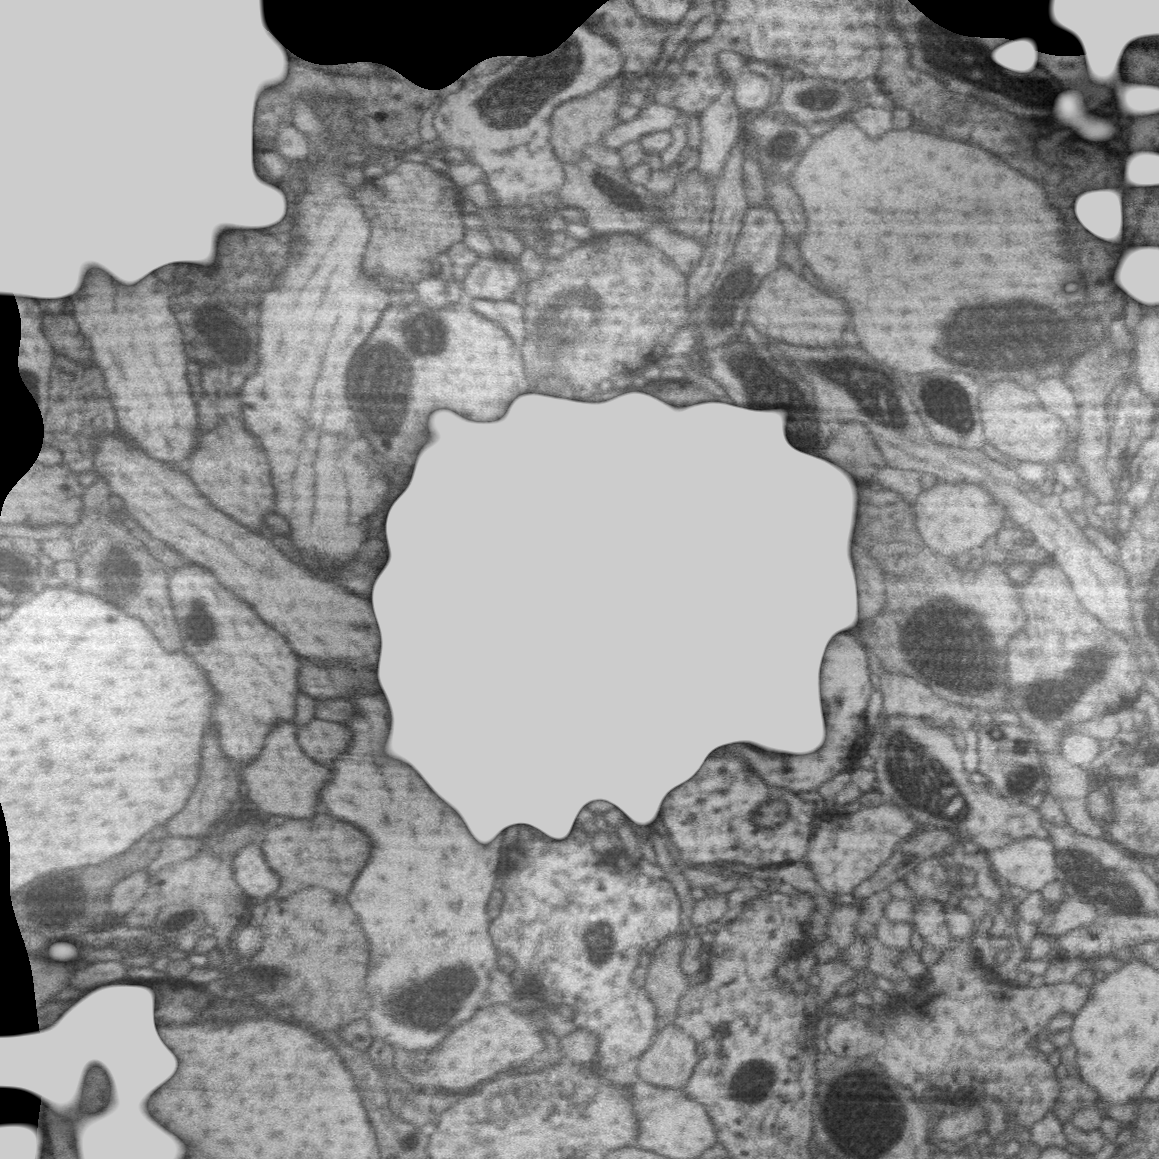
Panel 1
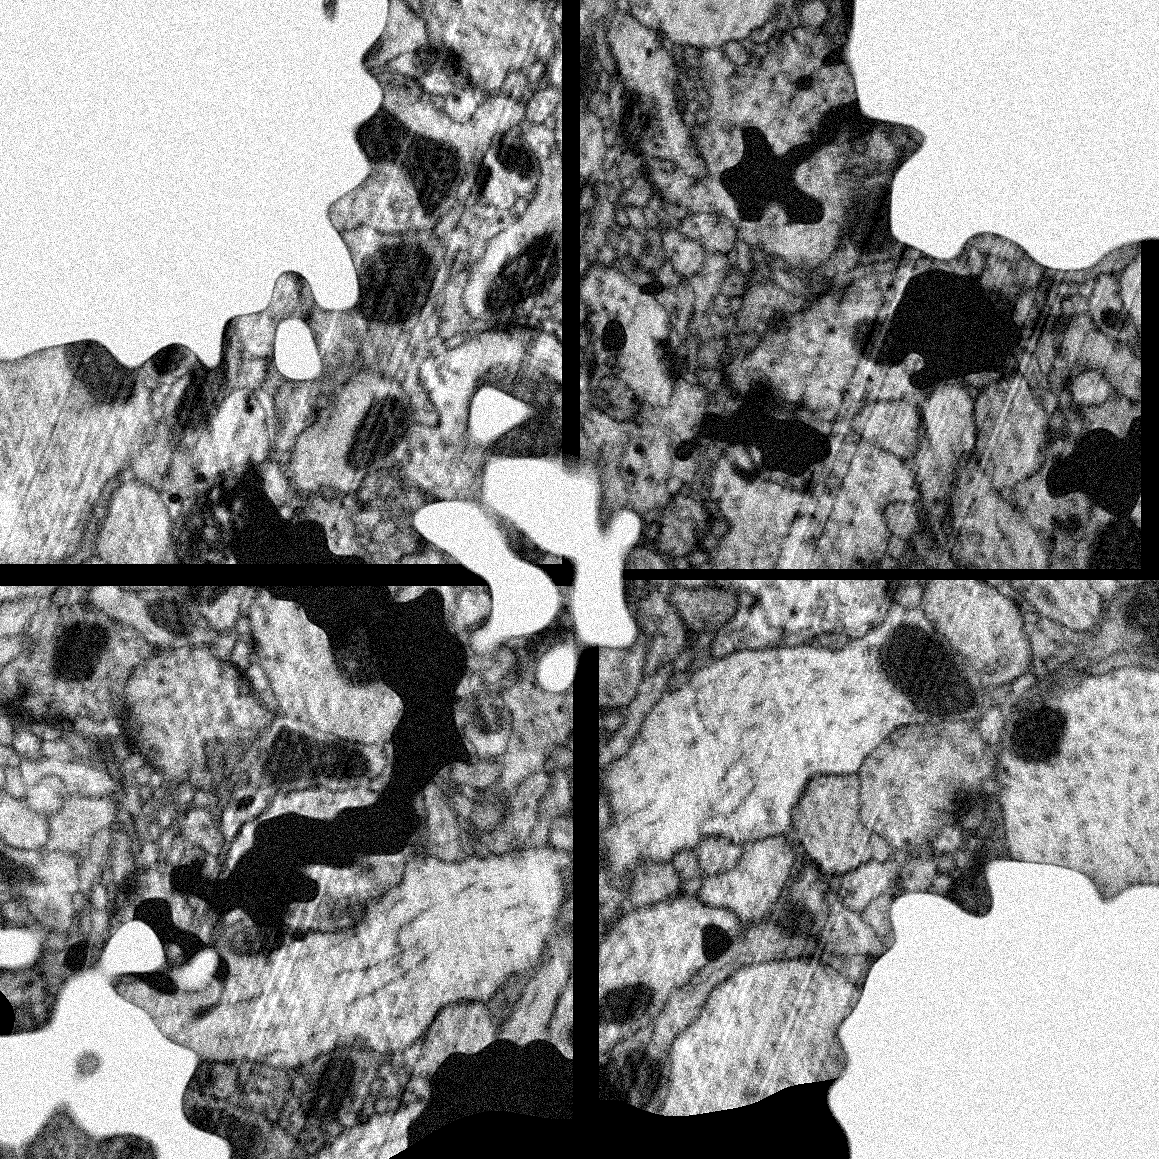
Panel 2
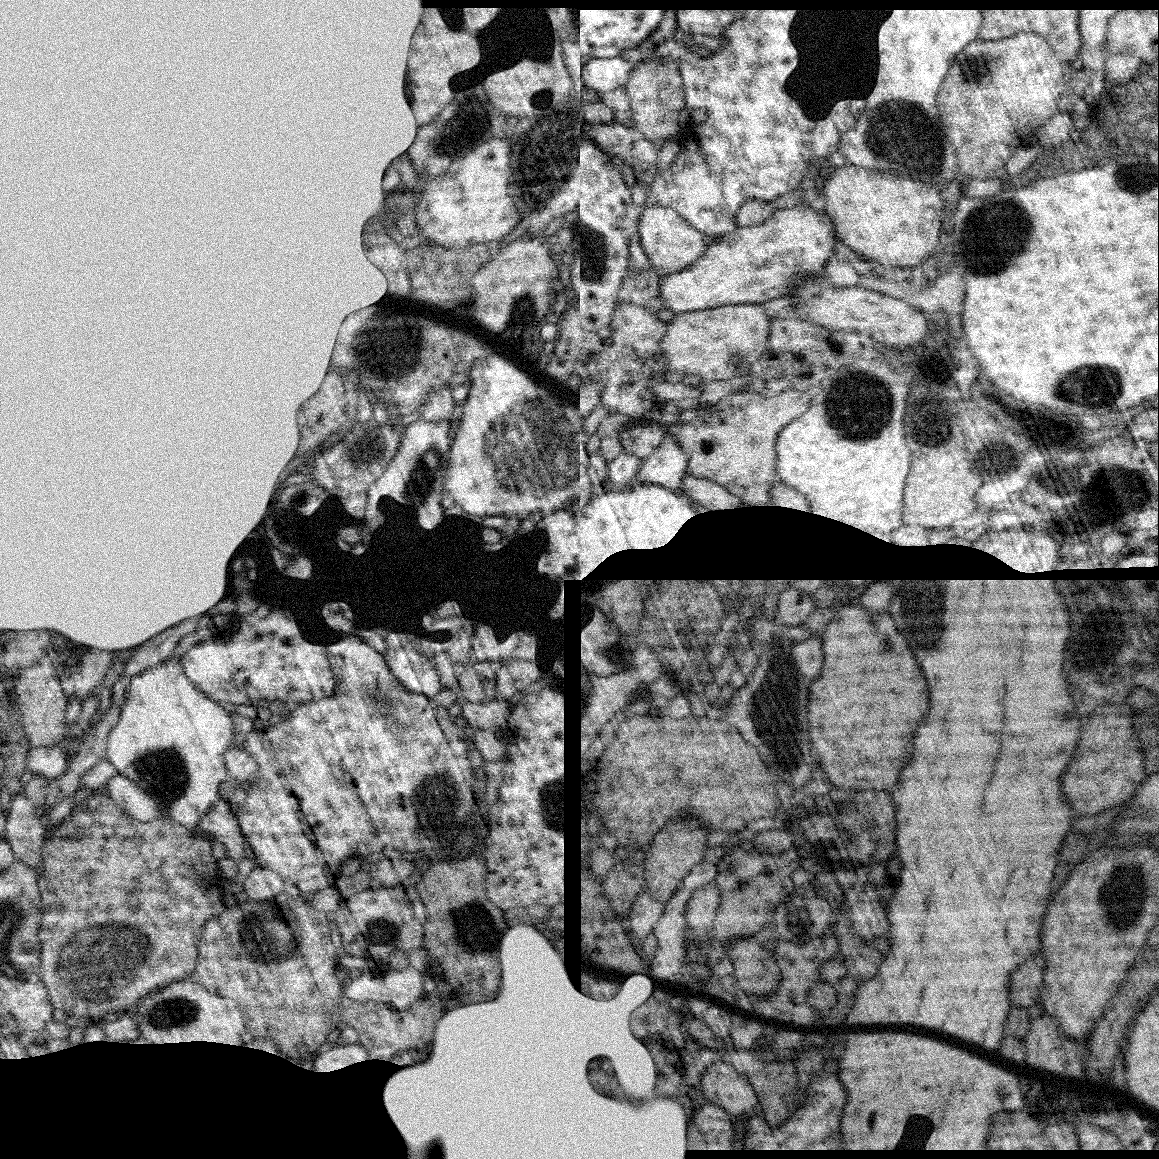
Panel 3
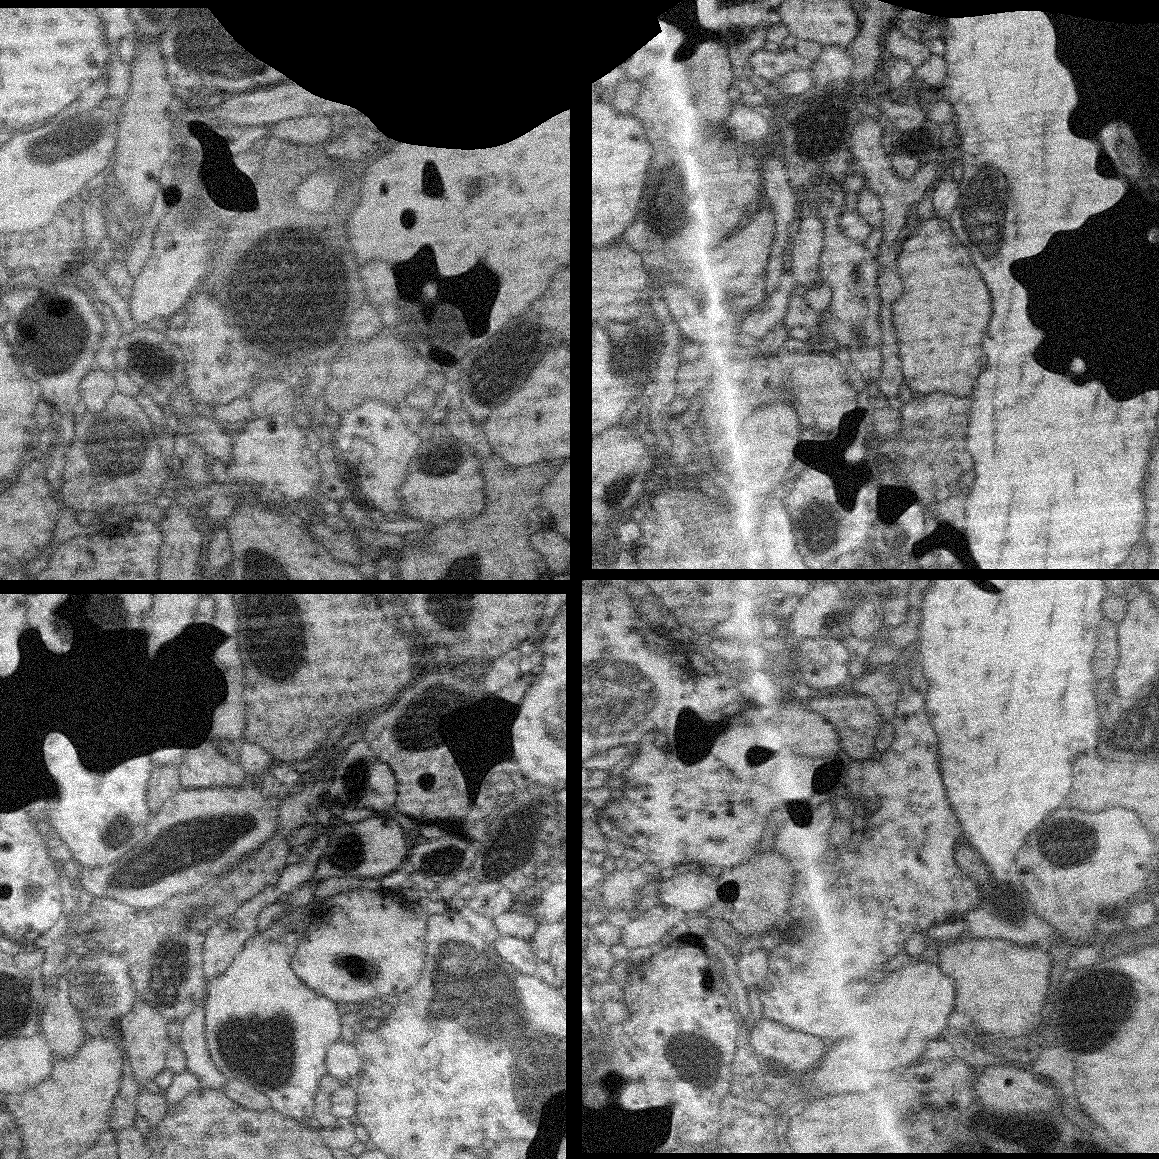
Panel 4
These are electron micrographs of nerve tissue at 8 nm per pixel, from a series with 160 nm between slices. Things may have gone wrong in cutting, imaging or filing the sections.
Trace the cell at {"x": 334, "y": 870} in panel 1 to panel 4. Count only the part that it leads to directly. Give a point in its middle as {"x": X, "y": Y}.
{"x": 1100, "y": 784}

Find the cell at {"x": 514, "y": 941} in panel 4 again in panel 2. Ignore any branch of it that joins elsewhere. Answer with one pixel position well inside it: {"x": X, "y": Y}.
{"x": 717, "y": 234}

